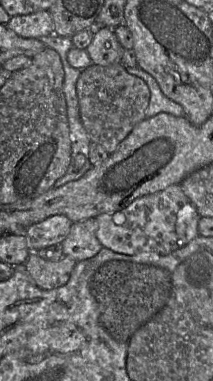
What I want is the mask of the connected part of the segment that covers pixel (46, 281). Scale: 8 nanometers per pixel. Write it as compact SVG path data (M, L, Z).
M31 252L23 265L39 288L52 290L68 282L76 262L75 259L66 255L58 261L48 261L36 252Z

